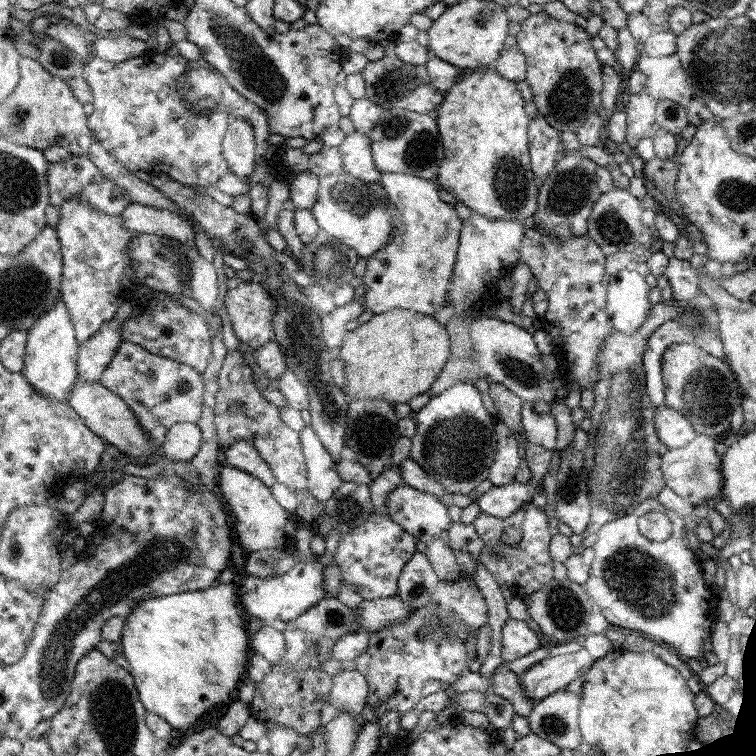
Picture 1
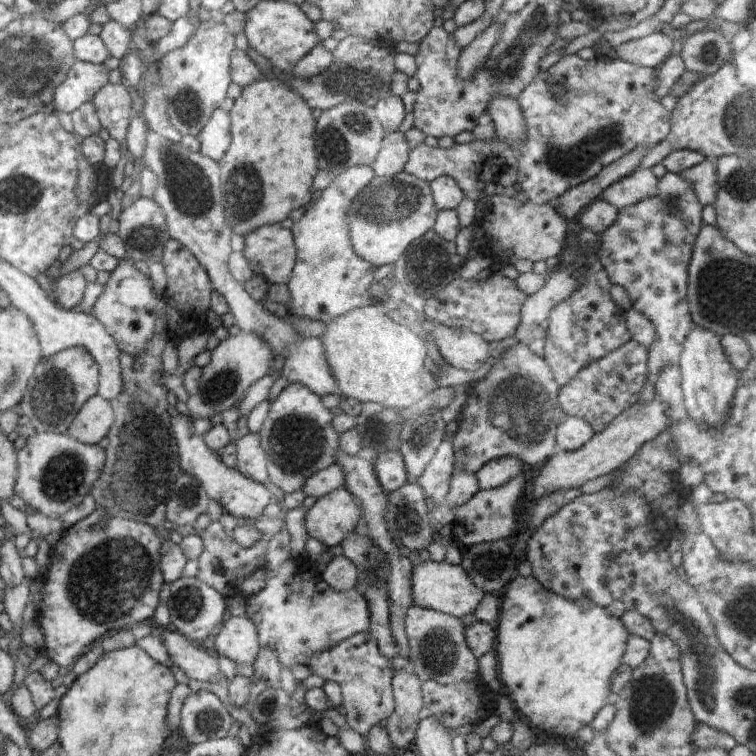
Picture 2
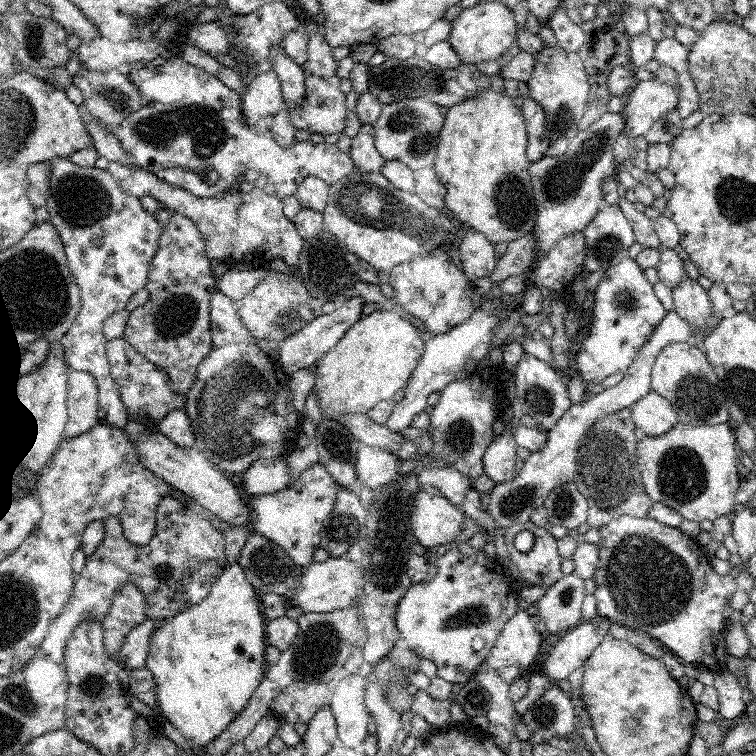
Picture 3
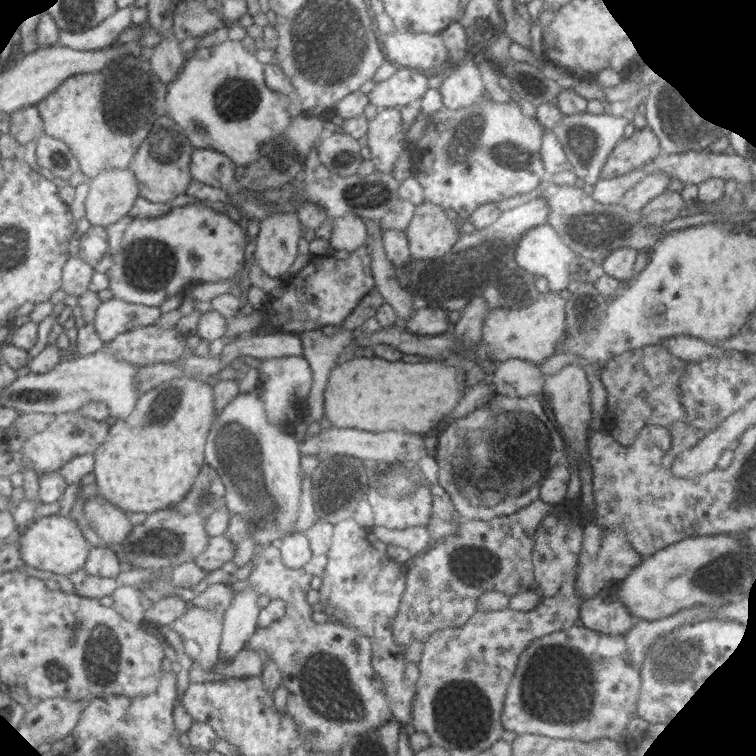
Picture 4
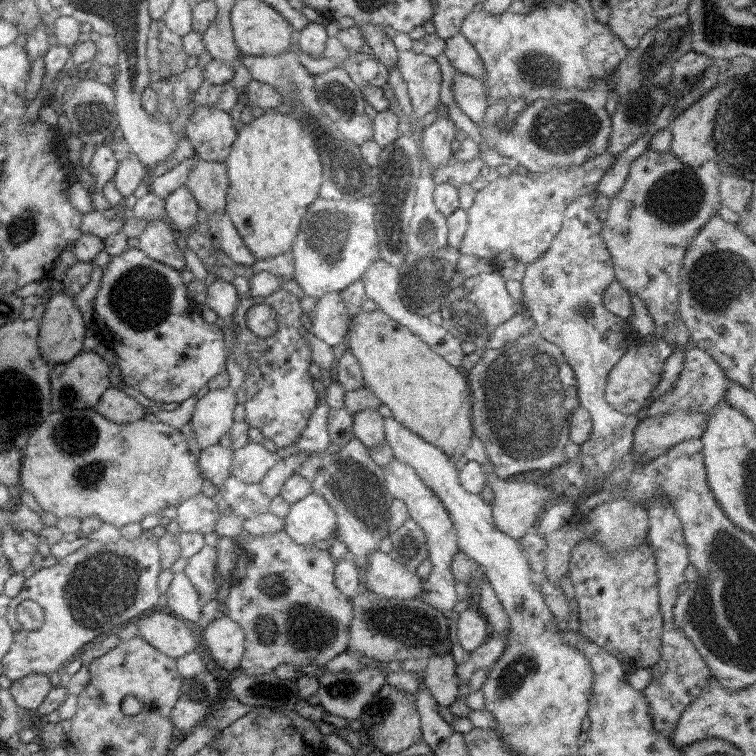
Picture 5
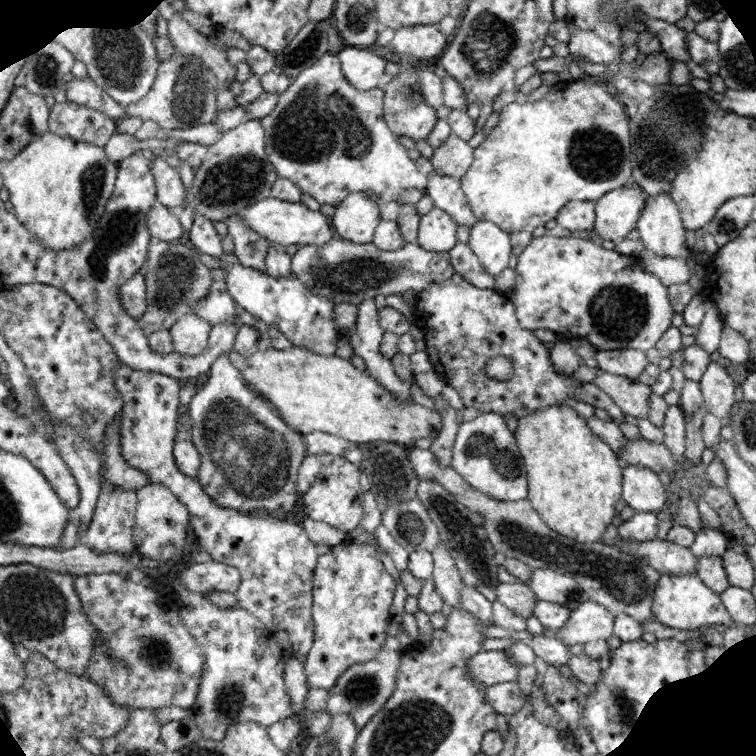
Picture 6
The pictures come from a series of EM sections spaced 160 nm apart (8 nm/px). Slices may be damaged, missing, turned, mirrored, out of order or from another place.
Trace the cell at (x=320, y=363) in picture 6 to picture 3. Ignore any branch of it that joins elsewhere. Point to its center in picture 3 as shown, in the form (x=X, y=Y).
(x=378, y=355)

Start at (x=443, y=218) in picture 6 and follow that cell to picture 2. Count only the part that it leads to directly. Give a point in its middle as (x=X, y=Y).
(x=252, y=462)

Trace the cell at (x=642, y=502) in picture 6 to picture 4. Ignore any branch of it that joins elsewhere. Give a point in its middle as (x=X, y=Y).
(x=73, y=434)

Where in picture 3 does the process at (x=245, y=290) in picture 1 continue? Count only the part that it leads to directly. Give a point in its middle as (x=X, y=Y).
(x=278, y=306)

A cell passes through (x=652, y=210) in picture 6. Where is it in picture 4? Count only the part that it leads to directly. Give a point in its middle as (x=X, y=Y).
(x=112, y=194)

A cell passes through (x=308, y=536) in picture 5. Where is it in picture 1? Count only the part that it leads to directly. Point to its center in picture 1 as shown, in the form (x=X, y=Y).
(x=417, y=514)

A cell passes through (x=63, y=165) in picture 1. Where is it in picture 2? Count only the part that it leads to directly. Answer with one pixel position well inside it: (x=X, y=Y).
(x=704, y=176)

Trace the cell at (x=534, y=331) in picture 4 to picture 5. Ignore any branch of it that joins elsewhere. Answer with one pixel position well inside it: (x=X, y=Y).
(x=425, y=508)

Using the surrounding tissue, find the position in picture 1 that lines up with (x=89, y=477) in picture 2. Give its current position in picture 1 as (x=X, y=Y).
(x=666, y=477)

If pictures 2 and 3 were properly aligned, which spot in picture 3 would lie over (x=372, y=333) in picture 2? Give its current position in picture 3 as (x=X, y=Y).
(x=383, y=333)

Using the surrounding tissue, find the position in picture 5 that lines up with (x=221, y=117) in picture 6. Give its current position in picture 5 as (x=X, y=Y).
(x=362, y=682)

